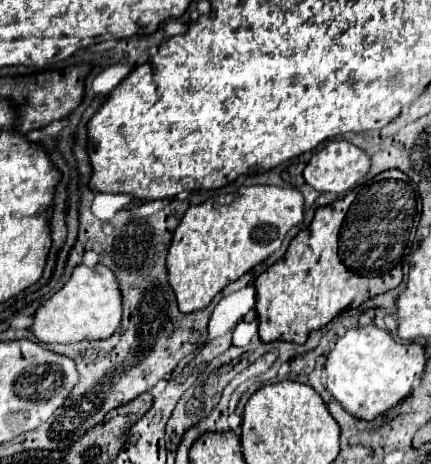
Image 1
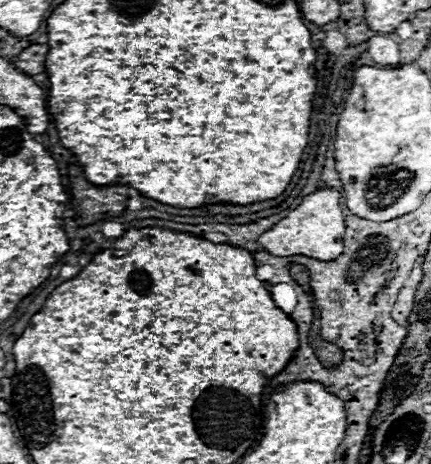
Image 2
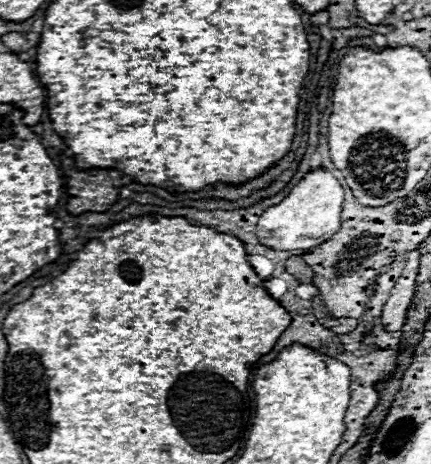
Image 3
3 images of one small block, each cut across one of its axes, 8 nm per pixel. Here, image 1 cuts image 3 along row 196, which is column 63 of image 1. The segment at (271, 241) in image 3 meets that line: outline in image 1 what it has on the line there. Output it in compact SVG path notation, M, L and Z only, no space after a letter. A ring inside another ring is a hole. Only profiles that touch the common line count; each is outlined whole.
M78 264L72 270L68 282L38 306L34 322L28 330L44 344L70 344L82 340L92 342L104 340L110 334L114 334L114 330L120 326L120 320L122 300L116 276L104 264L96 264L94 268Z

